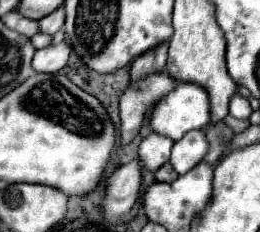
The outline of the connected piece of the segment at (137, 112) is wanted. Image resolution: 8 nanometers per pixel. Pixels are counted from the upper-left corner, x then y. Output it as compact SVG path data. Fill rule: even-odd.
M167 73L151 75L151 79L143 79L135 85L131 85L121 95L121 133L119 133L119 149L125 147L133 137L139 133L139 127L143 125L147 117L147 109L155 105L155 101L161 99L161 95L167 95L173 89L175 81Z

